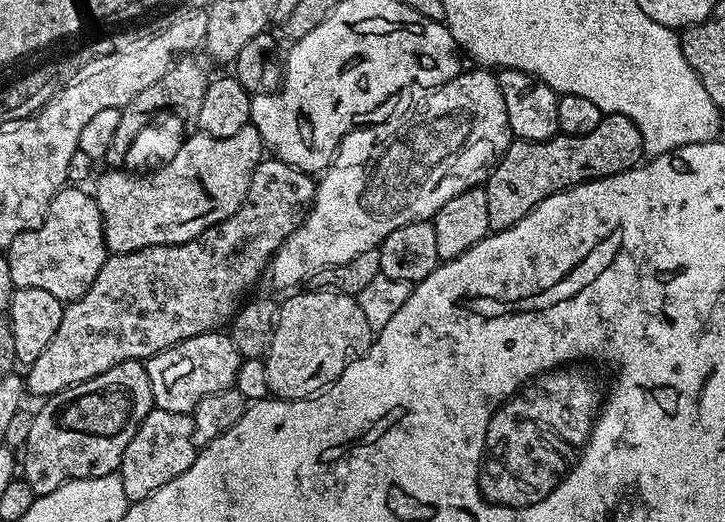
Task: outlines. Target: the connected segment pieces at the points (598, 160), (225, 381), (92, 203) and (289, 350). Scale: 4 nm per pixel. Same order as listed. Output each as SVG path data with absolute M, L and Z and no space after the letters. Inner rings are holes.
M622 114L605 115L597 128L590 130L590 134L558 134L542 142L513 139L483 185L486 206L490 209L490 229L492 232L506 230L526 218L526 214L530 214L530 210L534 210L534 206L538 206L538 202L547 196L591 180L622 174L644 159L642 134L638 126Z
M224 330L186 338L154 354L146 361L153 405L162 410L192 413L206 394L218 394L218 390L235 385L241 359L238 346L234 346L231 335Z
M80 186L61 188L60 193L50 202L42 226L18 234L18 238L14 238L14 242L8 245L6 255L10 266L10 278L16 288L46 290L50 294L54 294L54 298L65 302L82 298L82 294L86 294L86 290L90 290L94 278L98 278L98 270L102 270L110 253L104 242L104 227L95 195L91 191L83 192L84 190Z
M297 291L292 294L297 296L279 305L276 329L268 355L263 357L270 393L282 400L307 400L325 391L351 360L367 352L374 339L374 331L367 324L357 297L341 292L311 291Z

